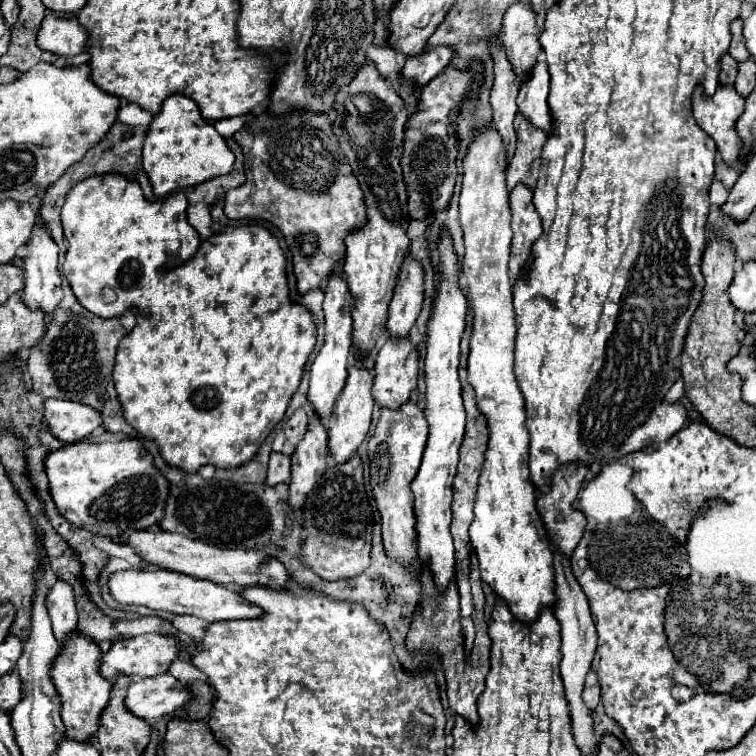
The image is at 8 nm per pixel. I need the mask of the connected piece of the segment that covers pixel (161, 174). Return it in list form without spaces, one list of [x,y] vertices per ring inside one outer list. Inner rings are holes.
[[[182,93],[170,95],[162,111],[148,125],[142,151],[142,167],[150,177],[154,195],[166,195],[178,187],[198,185],[206,179],[230,173],[232,165],[234,153],[214,125],[202,117],[198,105]]]

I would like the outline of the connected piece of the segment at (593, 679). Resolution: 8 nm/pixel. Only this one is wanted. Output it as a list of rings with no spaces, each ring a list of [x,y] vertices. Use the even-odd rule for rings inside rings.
[[[590,671],[586,675],[586,683],[584,683],[584,691],[582,691],[582,701],[586,703],[588,709],[596,709],[598,701],[600,701],[600,685],[598,685],[598,677],[594,671]]]

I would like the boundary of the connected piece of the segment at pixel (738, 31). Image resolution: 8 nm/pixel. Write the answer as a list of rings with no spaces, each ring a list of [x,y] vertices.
[[[738,17],[732,21],[730,25],[730,31],[732,31],[732,43],[730,43],[730,49],[728,53],[736,59],[736,61],[746,61],[750,57],[746,45],[744,45],[744,37],[742,37],[742,27],[744,27],[744,21]]]

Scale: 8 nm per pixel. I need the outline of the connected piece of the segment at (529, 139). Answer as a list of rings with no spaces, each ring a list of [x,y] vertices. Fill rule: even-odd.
[[[516,113],[514,131],[518,135],[518,143],[516,143],[514,161],[508,167],[506,185],[510,191],[516,187],[516,183],[524,183],[530,189],[534,189],[538,181],[538,171],[540,171],[542,147],[548,135],[542,133],[540,129],[534,129],[520,113]]]

